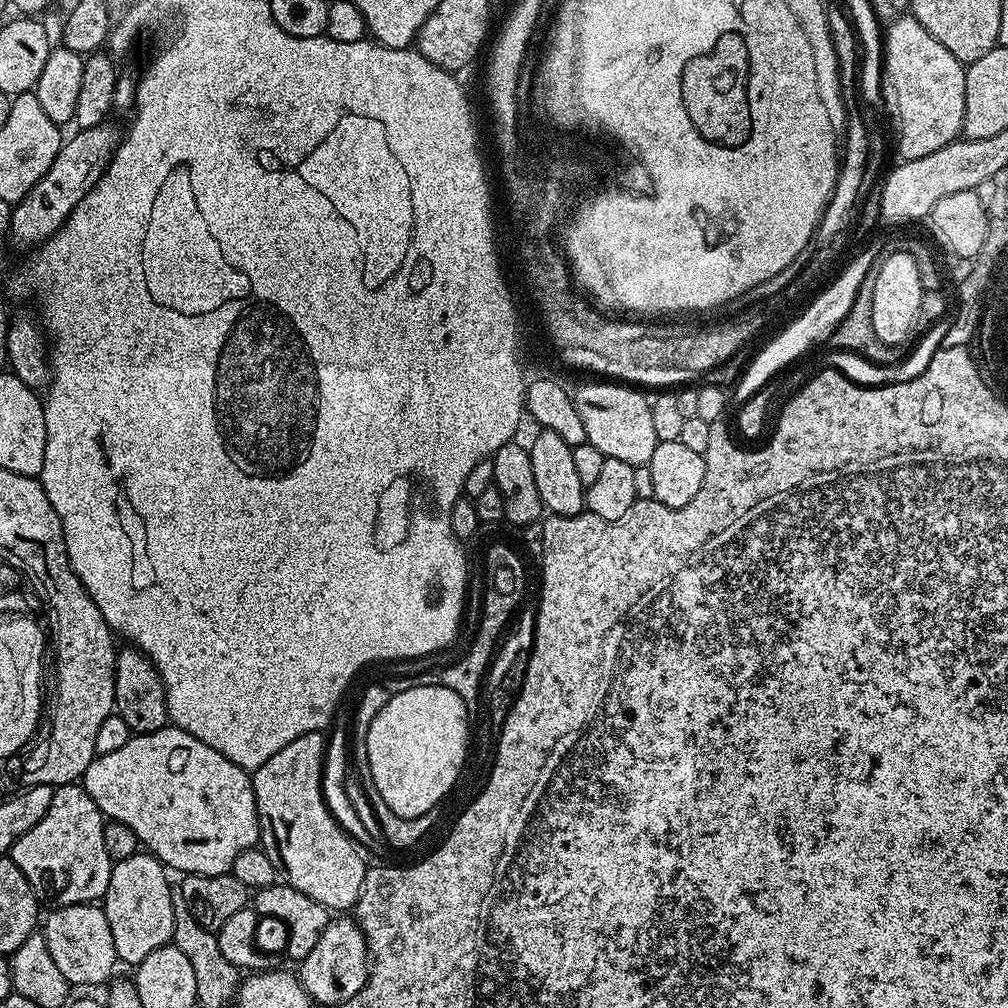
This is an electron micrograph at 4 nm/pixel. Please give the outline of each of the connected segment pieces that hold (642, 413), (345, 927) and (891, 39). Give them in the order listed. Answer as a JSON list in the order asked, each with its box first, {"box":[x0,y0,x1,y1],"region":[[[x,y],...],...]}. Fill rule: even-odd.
[{"box":[574,382,658,466],"region":[[[620,382],[602,383],[584,384],[574,392],[578,418],[582,418],[582,426],[586,426],[587,443],[592,444],[594,450],[604,457],[618,458],[633,466],[647,466],[658,443],[649,397],[644,397],[643,391]]]},{"box":[299,918,370,1006],"region":[[[348,918],[329,919],[326,930],[322,930],[318,942],[314,942],[314,950],[310,950],[310,954],[299,961],[300,981],[315,1003],[317,1000],[320,1004],[339,1006],[354,998],[354,994],[358,994],[358,990],[362,990],[368,980],[370,957],[364,932],[355,919],[344,919]]]},{"box":[880,14,966,160],"region":[[[900,14],[883,33],[883,76],[880,96],[896,131],[899,159],[917,160],[942,150],[961,135],[966,102],[965,65],[910,14]]]}]

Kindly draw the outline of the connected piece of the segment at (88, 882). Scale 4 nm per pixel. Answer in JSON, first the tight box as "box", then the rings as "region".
{"box":[10,783,114,908],"region":[[[79,783],[61,784],[52,793],[50,810],[22,838],[12,844],[10,858],[22,870],[26,882],[36,891],[41,901],[49,900],[49,905],[65,908],[71,904],[91,904],[103,901],[106,886],[110,886],[110,874],[114,861],[106,854],[104,825],[106,817],[98,810],[94,798],[86,794]]]}

